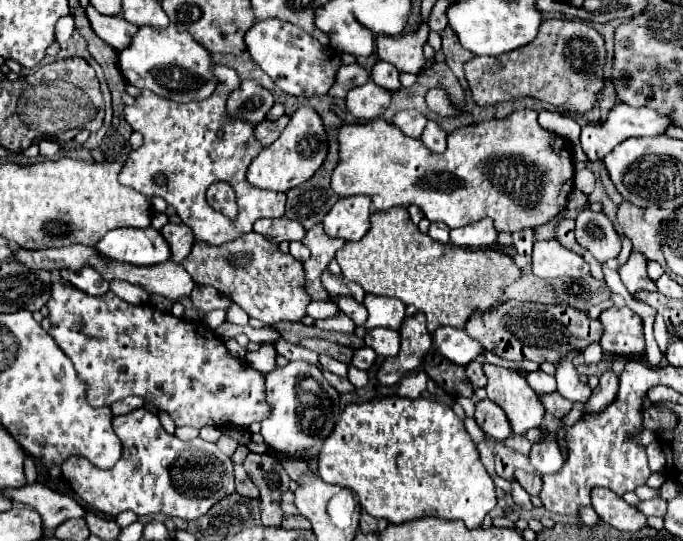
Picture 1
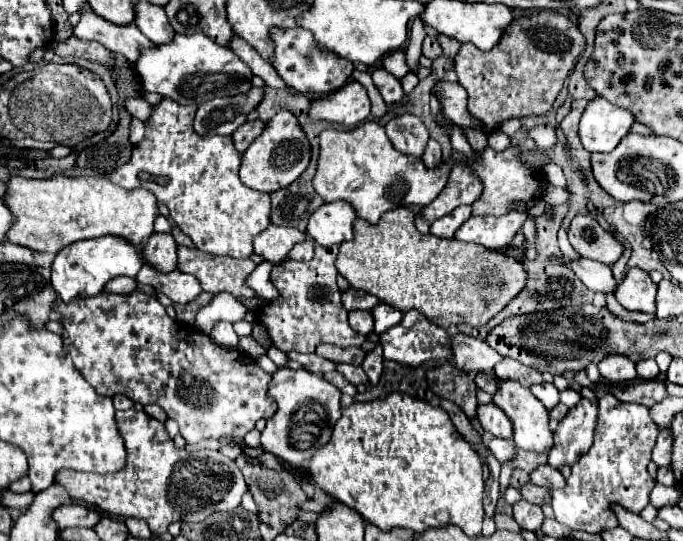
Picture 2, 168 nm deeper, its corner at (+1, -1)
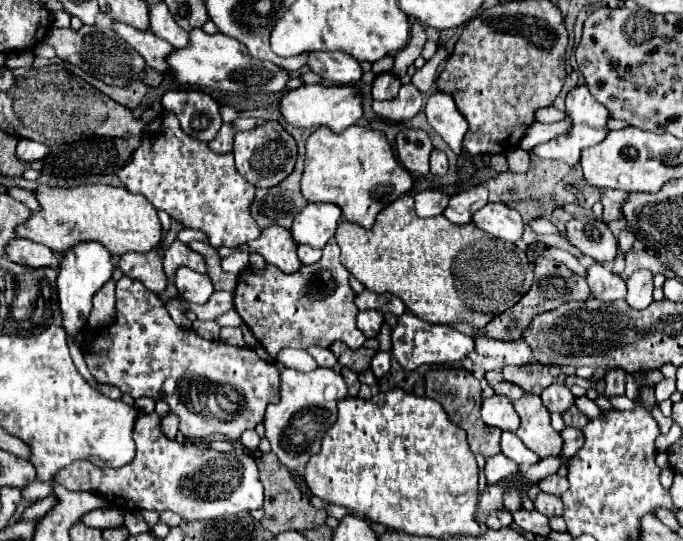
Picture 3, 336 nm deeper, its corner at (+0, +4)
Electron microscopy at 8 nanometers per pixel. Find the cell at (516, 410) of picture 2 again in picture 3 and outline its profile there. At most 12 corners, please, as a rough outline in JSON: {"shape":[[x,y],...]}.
{"shape":[[540,396],[514,400],[516,436],[540,458],[562,456],[562,438]]}

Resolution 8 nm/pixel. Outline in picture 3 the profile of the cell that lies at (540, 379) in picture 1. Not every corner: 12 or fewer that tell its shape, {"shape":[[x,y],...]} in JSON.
{"shape":[[552,384],[540,396],[550,412],[574,406],[568,386]]}

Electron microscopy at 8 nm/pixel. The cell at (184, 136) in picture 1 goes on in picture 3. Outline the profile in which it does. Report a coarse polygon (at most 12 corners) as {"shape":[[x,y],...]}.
{"shape":[[172,112],[118,172],[214,248],[260,236],[232,154]]}

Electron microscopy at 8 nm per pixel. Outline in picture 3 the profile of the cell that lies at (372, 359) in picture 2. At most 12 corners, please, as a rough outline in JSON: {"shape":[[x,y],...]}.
{"shape":[[378,352],[370,370],[384,378],[390,370],[390,352]]}

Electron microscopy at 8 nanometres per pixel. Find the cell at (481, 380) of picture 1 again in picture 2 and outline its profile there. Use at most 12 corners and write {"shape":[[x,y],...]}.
{"shape":[[487,373],[475,375],[475,385],[491,395],[497,391],[495,379]]}

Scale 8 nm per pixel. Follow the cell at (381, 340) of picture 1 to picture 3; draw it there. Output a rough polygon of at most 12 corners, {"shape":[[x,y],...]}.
{"shape":[[404,312],[392,354],[404,370],[450,364],[474,350],[472,336]]}

